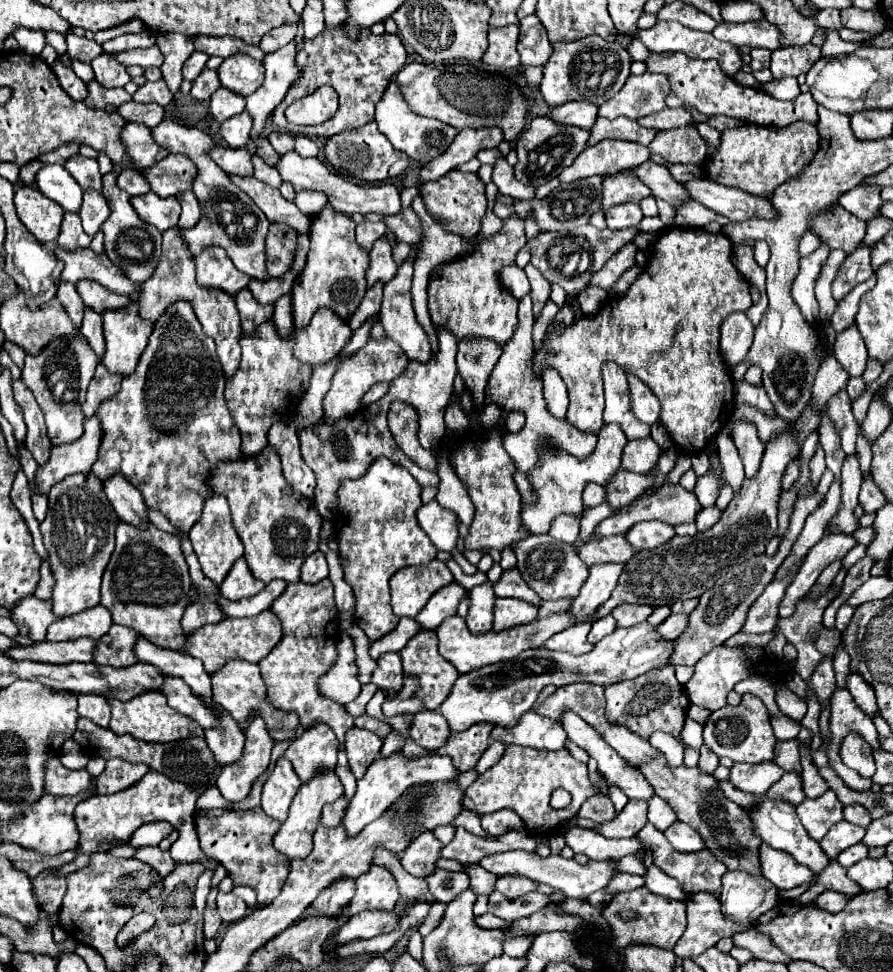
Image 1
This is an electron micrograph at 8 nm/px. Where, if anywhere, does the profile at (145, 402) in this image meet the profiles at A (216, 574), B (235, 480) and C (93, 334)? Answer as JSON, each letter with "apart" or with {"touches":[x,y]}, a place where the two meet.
{"A":{"touches":[201,513]},"B":{"touches":[217,466]},"C":"apart"}

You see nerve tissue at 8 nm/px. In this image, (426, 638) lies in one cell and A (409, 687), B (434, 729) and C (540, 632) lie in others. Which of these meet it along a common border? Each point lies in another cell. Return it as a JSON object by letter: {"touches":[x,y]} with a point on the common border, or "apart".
{"A":{"touches":[417,682]},"B":{"touches":[430,710]},"C":{"touches":[442,656]}}

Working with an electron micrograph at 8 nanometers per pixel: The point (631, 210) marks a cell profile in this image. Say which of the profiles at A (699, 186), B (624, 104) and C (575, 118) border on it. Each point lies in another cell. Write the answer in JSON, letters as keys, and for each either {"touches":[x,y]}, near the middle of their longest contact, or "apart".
{"A":"apart","B":"apart","C":"apart"}

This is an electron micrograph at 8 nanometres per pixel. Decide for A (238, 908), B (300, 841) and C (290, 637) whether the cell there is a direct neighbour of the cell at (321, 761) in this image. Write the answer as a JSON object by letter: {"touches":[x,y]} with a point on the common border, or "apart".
{"A":"apart","B":{"touches":[317,775]},"C":{"touches":[332,731]}}

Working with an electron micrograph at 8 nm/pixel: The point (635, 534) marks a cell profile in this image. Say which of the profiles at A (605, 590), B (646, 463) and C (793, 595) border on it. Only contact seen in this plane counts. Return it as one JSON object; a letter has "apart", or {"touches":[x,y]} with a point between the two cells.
{"A":"apart","B":"apart","C":"apart"}

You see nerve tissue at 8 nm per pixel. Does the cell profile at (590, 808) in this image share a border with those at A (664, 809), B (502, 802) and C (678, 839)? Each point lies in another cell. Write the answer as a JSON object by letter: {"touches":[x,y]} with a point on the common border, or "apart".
{"A":"apart","B":{"touches":[584,802]},"C":"apart"}

